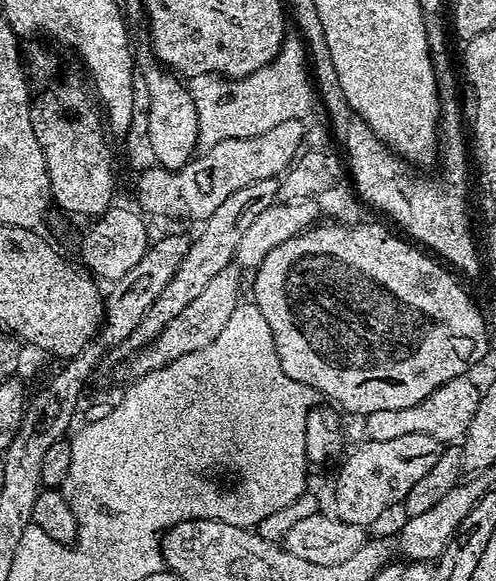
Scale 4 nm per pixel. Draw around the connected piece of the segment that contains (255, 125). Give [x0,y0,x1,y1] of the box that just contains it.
[189,34,316,149]

